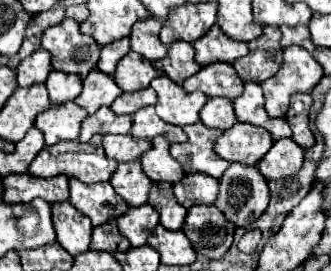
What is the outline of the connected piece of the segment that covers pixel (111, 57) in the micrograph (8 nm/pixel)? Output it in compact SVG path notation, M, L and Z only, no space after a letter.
M120 39L120 41L114 41L112 45L106 45L102 47L102 53L100 53L100 61L98 61L98 69L102 73L108 73L112 75L114 69L116 69L116 63L130 53L130 39Z

